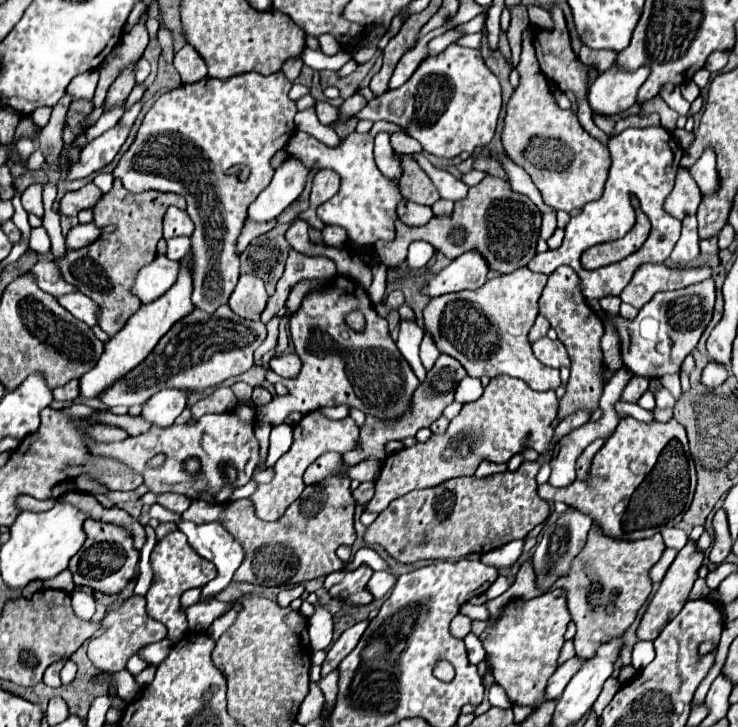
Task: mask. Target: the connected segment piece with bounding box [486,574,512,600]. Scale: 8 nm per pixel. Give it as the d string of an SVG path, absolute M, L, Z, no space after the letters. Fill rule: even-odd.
M500 574L500 576L498 576L498 580L496 580L496 582L490 586L490 590L486 592L486 598L488 598L488 600L492 600L492 598L500 596L502 592L506 592L506 590L510 588L510 584L512 584L512 582L510 582L504 574Z

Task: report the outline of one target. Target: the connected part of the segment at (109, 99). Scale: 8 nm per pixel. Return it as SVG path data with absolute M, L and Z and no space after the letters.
M130 64L130 66L126 66L122 72L120 72L120 76L112 82L112 86L110 86L110 90L108 90L108 96L106 96L106 108L104 110L110 110L114 104L120 104L120 102L124 102L126 98L128 98L128 94L132 92L132 88L134 88L134 64Z

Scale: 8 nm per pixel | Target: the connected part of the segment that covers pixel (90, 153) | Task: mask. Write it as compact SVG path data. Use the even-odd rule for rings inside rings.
M116 124L114 128L106 130L102 136L92 140L80 152L80 160L74 164L74 168L68 170L68 180L78 180L84 176L90 176L92 172L98 172L100 168L110 164L114 160L114 156L118 154L118 150L122 148L122 144L126 142L128 134L130 134L130 128Z

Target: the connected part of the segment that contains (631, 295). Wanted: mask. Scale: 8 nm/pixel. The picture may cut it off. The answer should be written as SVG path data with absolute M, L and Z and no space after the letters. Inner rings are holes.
M644 264L636 270L632 282L620 294L622 302L642 308L660 290L678 290L702 282L712 276L710 266L696 268L668 268L666 264Z

